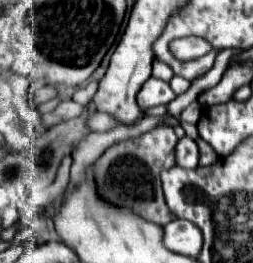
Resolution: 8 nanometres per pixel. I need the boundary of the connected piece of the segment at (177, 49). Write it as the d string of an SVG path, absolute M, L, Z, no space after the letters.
M183 37L183 39L175 39L171 43L171 53L183 61L187 61L189 57L195 59L199 55L205 55L209 49L211 49L209 43L201 37Z

